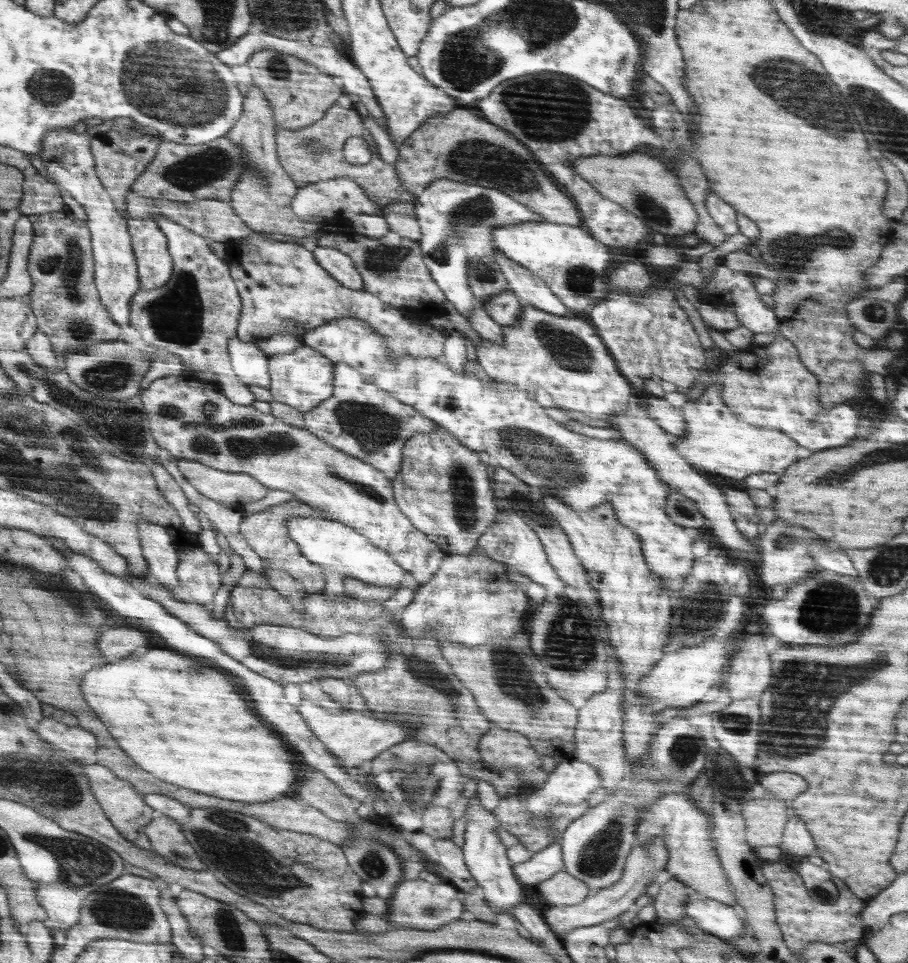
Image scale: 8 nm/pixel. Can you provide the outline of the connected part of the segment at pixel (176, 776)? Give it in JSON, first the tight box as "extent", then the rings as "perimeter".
{"extent":[81,646,296,802],"perimeter":[[[162,646],[147,651],[139,652],[128,658],[120,660],[120,662],[111,662],[106,666],[100,666],[99,669],[92,670],[84,678],[81,685],[82,695],[87,703],[95,709],[95,713],[100,720],[106,724],[108,732],[117,739],[118,745],[126,751],[128,755],[138,763],[144,770],[150,774],[156,774],[156,778],[164,780],[164,782],[172,782],[176,786],[184,786],[188,790],[195,792],[204,792],[204,794],[212,794],[218,798],[226,798],[226,800],[238,800],[240,802],[268,802],[280,796],[286,796],[286,792],[290,794],[294,790],[294,782],[296,782],[296,766],[294,766],[294,752],[284,744],[284,740],[272,732],[270,726],[262,724],[252,708],[252,702],[246,700],[246,696],[238,690],[238,686],[230,680],[232,676],[222,674],[222,670],[210,667],[204,659],[200,657],[192,657],[180,652],[172,652],[172,649],[166,649]]]}

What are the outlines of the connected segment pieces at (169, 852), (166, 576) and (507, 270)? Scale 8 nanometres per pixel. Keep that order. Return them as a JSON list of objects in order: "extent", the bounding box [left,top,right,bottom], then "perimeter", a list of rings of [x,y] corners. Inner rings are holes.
[{"extent":[144,815,207,871],"perimeter":[[[163,815],[152,819],[144,830],[151,842],[153,852],[160,855],[169,864],[193,871],[206,871],[207,866],[196,854],[182,832],[179,822]]]},{"extent":[137,518,182,600],"perimeter":[[[139,518],[137,523],[143,557],[149,566],[148,571],[158,582],[162,582],[167,590],[171,590],[175,598],[182,600],[178,594],[180,583],[176,574],[179,554],[172,544],[170,535],[163,526],[152,524],[143,518]]]},{"extent":[492,247,571,317],"perimeter":[[[498,247],[492,252],[494,252],[493,260],[499,264],[506,282],[512,287],[511,290],[523,306],[534,306],[560,317],[571,315],[567,306],[560,302],[539,276],[532,274],[530,269],[524,268],[520,263],[508,259],[498,251]]]}]

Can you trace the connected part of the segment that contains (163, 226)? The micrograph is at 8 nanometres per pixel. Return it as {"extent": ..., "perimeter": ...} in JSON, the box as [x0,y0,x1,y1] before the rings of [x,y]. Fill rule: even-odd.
{"extent":[130,216,257,405],"perimeter":[[[156,216],[153,218],[159,229],[164,231],[168,239],[171,258],[174,260],[174,276],[166,285],[147,292],[140,288],[131,301],[130,324],[140,332],[146,344],[155,346],[161,351],[177,354],[186,367],[196,367],[200,370],[212,370],[218,375],[218,383],[224,394],[233,403],[251,405],[257,398],[250,392],[246,384],[242,384],[231,367],[231,360],[227,351],[231,338],[236,337],[238,320],[242,314],[241,298],[234,279],[231,277],[231,267],[224,260],[212,253],[212,241],[204,239],[199,234],[188,230],[168,218]]]}

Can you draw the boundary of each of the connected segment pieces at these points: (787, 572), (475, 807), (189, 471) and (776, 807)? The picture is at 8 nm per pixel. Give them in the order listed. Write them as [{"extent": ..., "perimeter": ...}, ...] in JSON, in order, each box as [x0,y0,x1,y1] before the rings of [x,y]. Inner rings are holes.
[{"extent":[756,518,826,587],"perimeter":[[[776,518],[776,520],[768,524],[766,527],[766,532],[759,535],[756,539],[758,542],[760,542],[760,550],[763,550],[763,557],[761,558],[761,577],[762,580],[764,580],[763,583],[768,587],[778,585],[796,585],[799,581],[806,580],[807,578],[810,578],[813,573],[816,573],[819,566],[811,554],[811,543],[817,537],[820,537],[822,541],[826,541],[824,538],[822,538],[821,534],[813,533],[806,527],[790,524],[788,521],[780,518]]]},{"extent":[462,796,523,910],"perimeter":[[[478,796],[471,798],[466,805],[467,825],[464,833],[465,843],[462,846],[463,864],[468,867],[471,877],[477,886],[483,890],[486,902],[492,910],[513,910],[514,906],[523,900],[522,888],[516,878],[514,864],[507,857],[507,849],[496,837],[495,828],[500,827],[498,819],[486,810]]]},{"extent":[178,459,269,508],"perimeter":[[[178,459],[178,468],[200,494],[229,508],[262,500],[269,492],[259,479],[246,473],[229,473],[194,460]]]},{"extent":[741,796,786,850],"perimeter":[[[770,796],[750,800],[742,805],[741,815],[745,820],[747,843],[755,850],[761,846],[780,846],[786,824],[784,800],[776,800]]]}]

